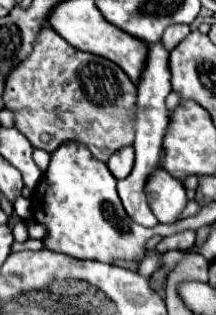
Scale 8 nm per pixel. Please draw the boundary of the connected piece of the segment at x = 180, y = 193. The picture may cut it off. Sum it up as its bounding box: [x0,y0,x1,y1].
[145,169,187,223]

